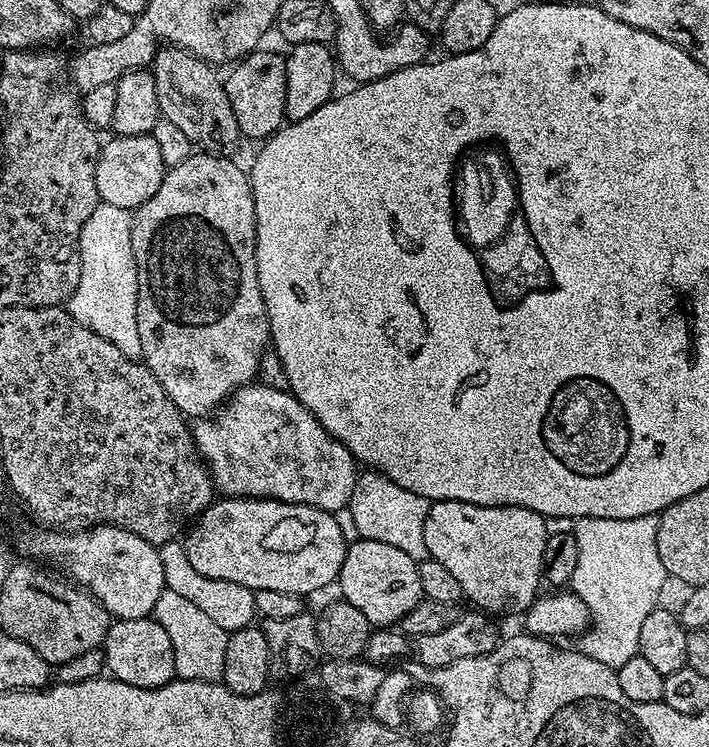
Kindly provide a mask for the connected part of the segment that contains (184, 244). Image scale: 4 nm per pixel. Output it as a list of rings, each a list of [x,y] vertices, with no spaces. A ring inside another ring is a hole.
[[[207,150],[193,151],[190,158],[186,158],[186,162],[182,162],[178,166],[167,169],[162,178],[162,186],[158,186],[158,190],[154,190],[154,194],[150,198],[146,198],[146,202],[142,202],[139,208],[135,209],[132,217],[132,249],[134,250],[134,262],[138,270],[138,302],[136,303],[136,317],[138,318],[138,334],[142,338],[142,362],[154,374],[154,378],[158,378],[158,382],[162,386],[162,390],[166,390],[166,394],[170,398],[170,402],[174,402],[174,406],[178,411],[188,418],[208,418],[215,413],[216,409],[232,395],[244,387],[245,384],[251,384],[256,380],[256,371],[258,370],[258,358],[270,344],[268,334],[268,315],[266,314],[266,306],[262,298],[262,290],[258,282],[258,266],[256,265],[256,211],[254,210],[254,194],[252,193],[252,181],[249,173],[244,172],[232,160],[227,160],[227,155],[213,154]]]

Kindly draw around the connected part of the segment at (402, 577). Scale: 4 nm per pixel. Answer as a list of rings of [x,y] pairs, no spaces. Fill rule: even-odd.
[[[353,539],[345,550],[345,561],[338,579],[339,595],[350,606],[362,610],[373,626],[399,625],[400,620],[424,599],[422,578],[418,578],[419,568],[418,561],[395,546]]]

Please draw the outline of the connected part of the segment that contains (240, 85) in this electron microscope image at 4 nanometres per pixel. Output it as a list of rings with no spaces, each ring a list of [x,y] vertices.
[[[257,50],[248,53],[231,69],[228,80],[223,81],[226,94],[230,98],[230,106],[234,110],[234,118],[238,118],[241,137],[248,136],[255,142],[273,136],[285,123],[286,117],[286,66],[285,57],[276,52]]]

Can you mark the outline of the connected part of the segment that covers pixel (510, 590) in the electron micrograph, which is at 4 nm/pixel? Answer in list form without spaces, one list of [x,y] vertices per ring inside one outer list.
[[[437,500],[426,514],[426,550],[462,585],[464,600],[493,617],[523,614],[541,591],[549,521],[534,510]]]

